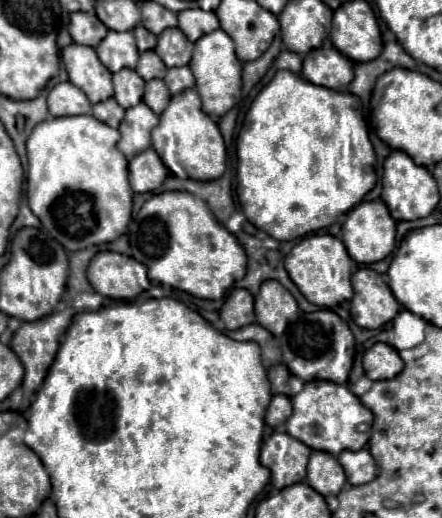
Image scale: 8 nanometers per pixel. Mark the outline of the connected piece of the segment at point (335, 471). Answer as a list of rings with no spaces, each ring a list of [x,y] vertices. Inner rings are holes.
[[[313,450],[307,464],[307,484],[323,496],[339,494],[345,484],[345,472],[335,456]]]

